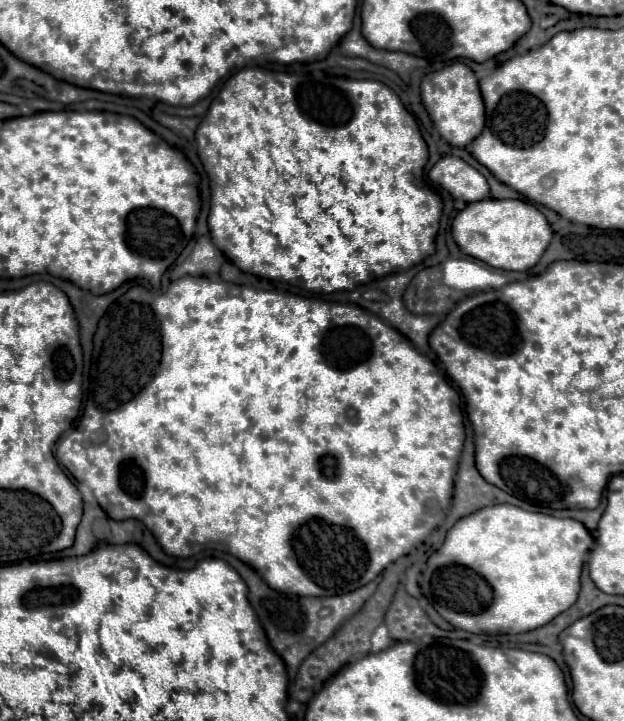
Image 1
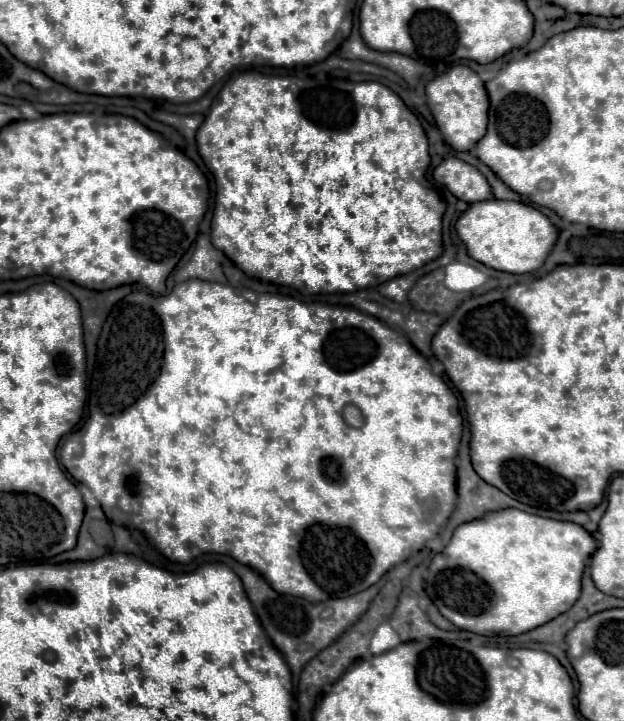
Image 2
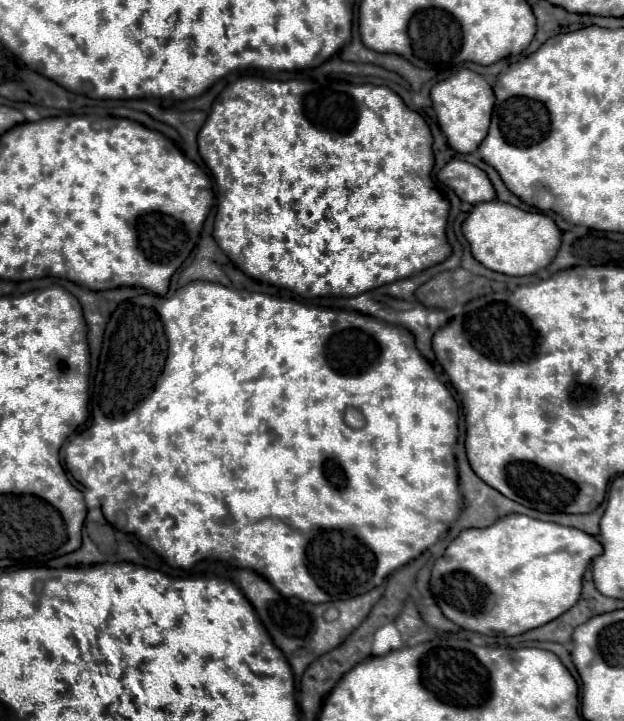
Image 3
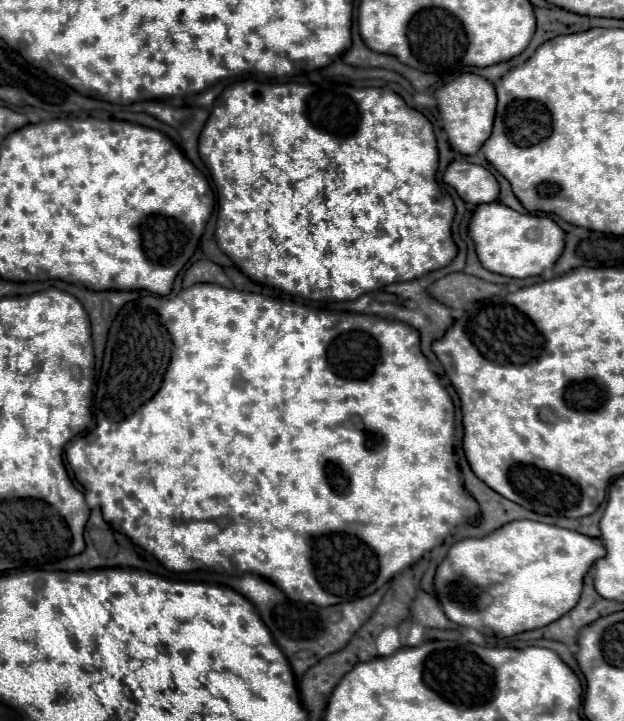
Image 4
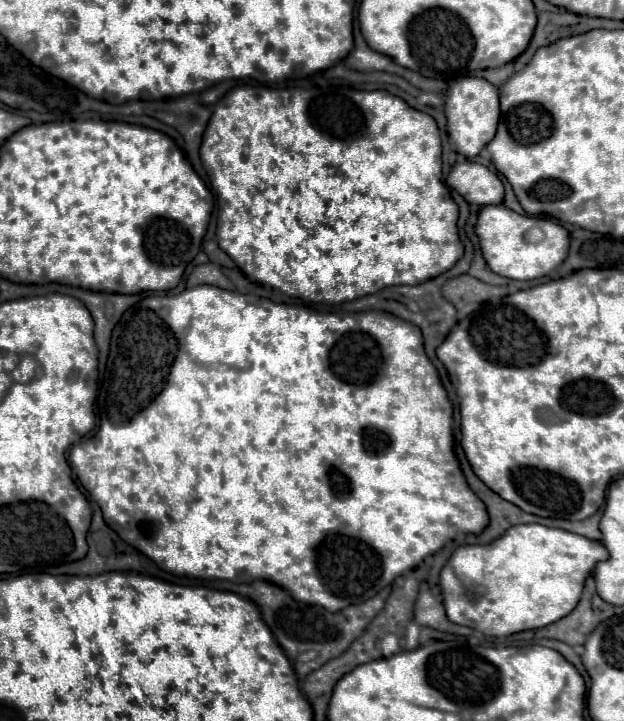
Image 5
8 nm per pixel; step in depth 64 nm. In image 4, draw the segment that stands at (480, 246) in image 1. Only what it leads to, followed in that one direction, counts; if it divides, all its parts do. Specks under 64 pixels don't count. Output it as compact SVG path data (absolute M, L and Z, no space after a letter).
M502 202L480 204L472 214L468 234L476 244L482 266L510 278L538 276L544 268L552 268L564 250L564 230L552 218L520 214Z

